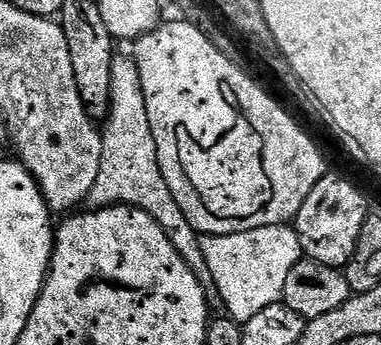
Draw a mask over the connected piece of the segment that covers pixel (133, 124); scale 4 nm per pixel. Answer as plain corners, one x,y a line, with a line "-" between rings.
116,55
112,59
109,71
109,107
101,125
101,132
101,171
97,171
93,191
89,191
86,204
91,209
128,205
145,211
145,215
151,215
161,227
161,231
169,235
169,243
177,247
177,255
185,259
185,267
189,267
189,271
197,275
197,283
201,283
205,291
208,310
222,310
221,291
217,291
213,275
209,272
209,263
205,263
200,234
196,233
189,219
185,219
185,211
177,207
177,199
173,199
173,191
169,191
165,175
161,175
157,143
153,143
153,127
149,127
149,107
145,107
145,91
141,91
141,71
137,71
134,56

